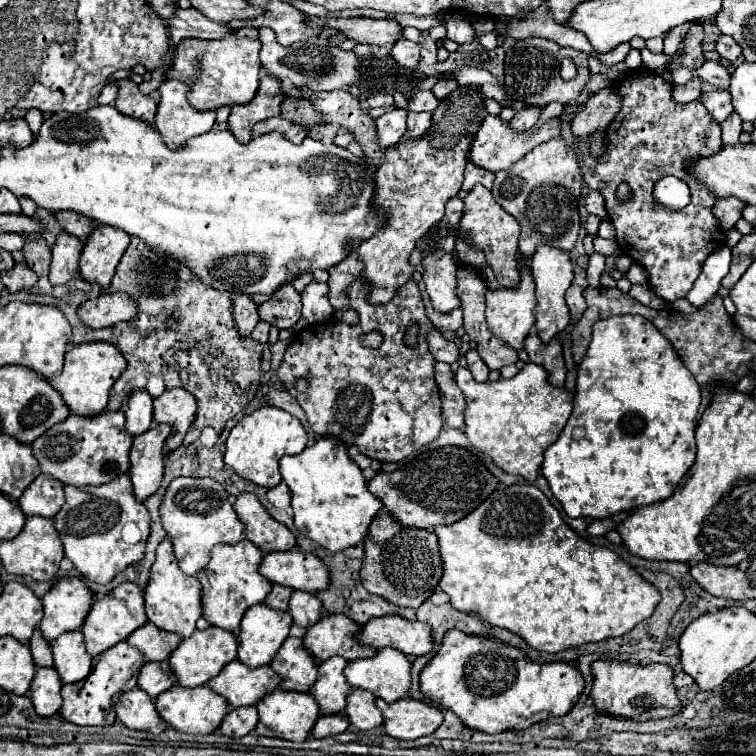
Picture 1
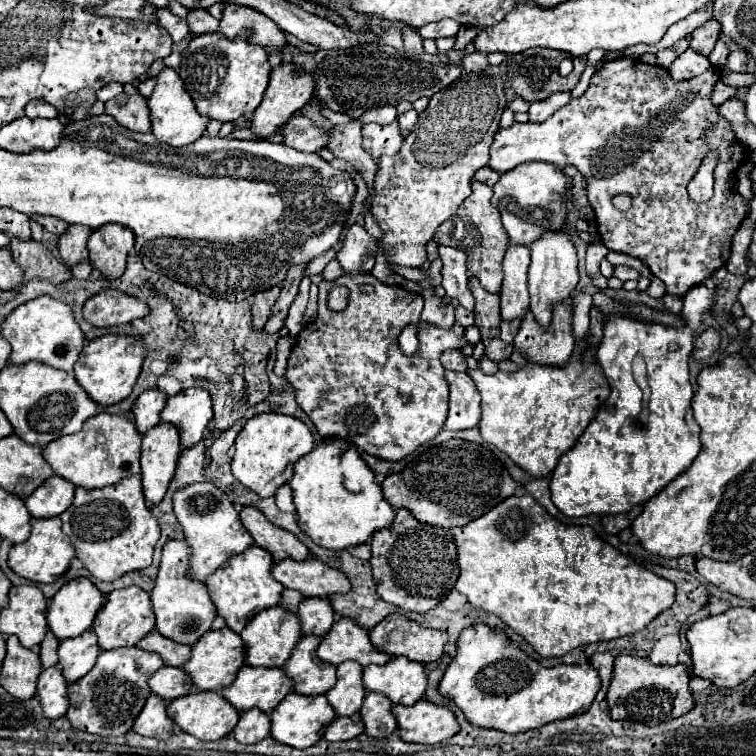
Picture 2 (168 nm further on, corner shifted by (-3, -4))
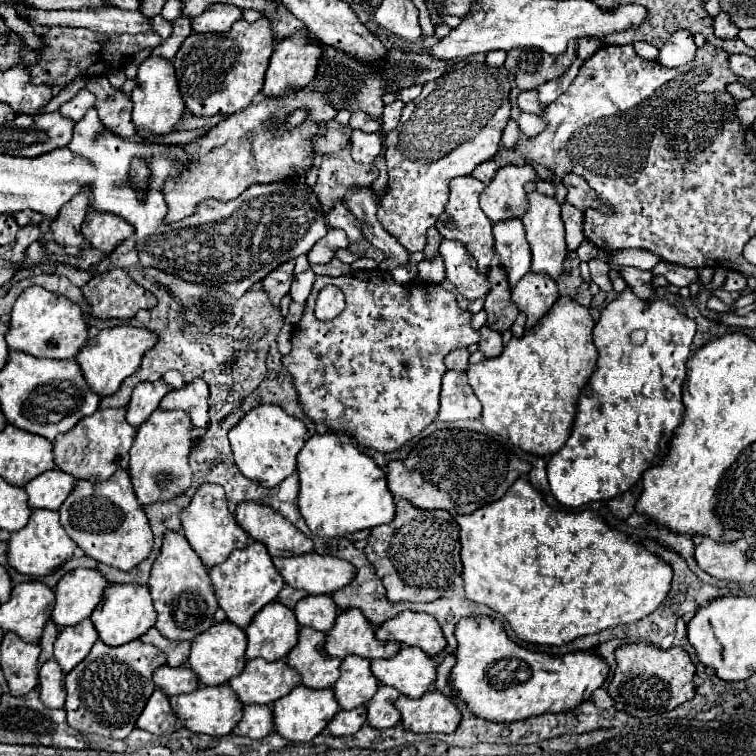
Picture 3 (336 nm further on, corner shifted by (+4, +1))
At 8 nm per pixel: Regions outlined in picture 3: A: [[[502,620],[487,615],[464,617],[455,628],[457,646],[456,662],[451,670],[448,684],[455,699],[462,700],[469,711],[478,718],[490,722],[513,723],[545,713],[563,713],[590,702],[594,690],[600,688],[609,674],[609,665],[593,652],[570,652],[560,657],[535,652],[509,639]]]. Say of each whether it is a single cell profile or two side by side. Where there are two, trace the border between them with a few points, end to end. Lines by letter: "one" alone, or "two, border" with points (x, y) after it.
A: one

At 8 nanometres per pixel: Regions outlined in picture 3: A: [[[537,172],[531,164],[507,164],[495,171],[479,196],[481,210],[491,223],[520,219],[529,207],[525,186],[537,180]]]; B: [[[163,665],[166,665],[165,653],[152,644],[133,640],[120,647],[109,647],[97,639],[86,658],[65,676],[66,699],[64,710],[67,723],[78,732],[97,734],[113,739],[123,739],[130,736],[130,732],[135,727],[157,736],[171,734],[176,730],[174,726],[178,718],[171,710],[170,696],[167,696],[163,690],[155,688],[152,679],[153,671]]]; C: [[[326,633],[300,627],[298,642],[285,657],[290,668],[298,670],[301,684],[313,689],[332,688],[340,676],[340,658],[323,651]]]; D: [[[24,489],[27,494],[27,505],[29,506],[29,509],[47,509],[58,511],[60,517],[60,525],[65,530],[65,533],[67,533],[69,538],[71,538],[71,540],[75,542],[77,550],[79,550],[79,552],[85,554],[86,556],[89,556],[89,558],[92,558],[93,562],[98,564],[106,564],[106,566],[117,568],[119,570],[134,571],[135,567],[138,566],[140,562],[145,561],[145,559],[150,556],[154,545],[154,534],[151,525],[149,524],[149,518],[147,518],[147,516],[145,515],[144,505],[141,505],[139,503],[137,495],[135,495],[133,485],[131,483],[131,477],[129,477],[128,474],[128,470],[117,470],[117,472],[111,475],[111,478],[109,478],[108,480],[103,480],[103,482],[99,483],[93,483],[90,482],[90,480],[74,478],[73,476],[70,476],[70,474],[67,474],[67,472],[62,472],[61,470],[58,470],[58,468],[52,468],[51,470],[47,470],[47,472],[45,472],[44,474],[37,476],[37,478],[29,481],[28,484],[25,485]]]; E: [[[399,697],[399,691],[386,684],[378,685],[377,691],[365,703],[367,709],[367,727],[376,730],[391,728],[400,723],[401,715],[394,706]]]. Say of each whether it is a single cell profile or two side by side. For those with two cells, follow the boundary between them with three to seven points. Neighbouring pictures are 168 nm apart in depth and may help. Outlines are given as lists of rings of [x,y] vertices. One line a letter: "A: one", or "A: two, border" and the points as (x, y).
A: one
B: two, border (155, 688), (136, 718), (136, 726)
C: one
D: two, border (78, 479), (72, 490), (58, 507), (58, 510)
E: one

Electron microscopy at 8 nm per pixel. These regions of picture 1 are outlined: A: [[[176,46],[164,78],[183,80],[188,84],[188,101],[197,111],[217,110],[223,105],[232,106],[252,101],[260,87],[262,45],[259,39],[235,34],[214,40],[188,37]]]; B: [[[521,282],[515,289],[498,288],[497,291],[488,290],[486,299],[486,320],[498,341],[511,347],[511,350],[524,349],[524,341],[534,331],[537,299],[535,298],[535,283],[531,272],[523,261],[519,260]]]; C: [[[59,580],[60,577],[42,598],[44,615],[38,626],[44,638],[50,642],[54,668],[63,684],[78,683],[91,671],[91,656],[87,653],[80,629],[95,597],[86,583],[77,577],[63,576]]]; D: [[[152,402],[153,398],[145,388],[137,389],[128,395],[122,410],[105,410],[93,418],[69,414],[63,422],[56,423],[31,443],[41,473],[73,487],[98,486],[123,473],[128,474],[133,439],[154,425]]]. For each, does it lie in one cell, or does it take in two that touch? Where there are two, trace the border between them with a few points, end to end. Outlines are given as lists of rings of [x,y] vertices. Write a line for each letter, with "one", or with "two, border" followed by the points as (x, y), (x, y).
A: one
B: one
C: two, border (79, 630), (62, 632), (49, 641)
D: two, border (123, 409), (125, 416), (124, 428), (133, 438)

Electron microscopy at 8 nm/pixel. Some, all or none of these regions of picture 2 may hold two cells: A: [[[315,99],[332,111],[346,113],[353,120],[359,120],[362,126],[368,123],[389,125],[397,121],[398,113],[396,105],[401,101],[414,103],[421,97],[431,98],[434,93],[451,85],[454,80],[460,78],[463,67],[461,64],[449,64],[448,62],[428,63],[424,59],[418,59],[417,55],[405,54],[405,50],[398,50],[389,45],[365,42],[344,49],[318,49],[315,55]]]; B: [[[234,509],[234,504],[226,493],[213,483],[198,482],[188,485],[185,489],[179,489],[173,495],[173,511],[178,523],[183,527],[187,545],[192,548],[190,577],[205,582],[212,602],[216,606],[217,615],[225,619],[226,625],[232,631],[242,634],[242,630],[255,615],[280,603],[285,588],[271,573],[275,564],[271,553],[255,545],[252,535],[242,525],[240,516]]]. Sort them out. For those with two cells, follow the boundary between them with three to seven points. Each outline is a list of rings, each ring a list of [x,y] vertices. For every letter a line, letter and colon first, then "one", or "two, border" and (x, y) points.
A: two, border (395, 106), (386, 104), (368, 109), (359, 119)
B: two, border (254, 544), (232, 555), (203, 580)

